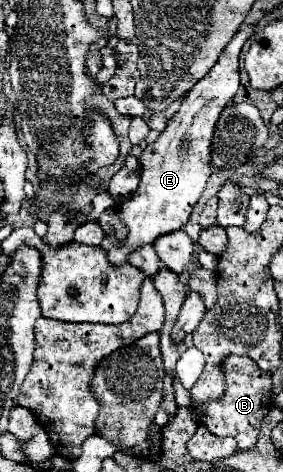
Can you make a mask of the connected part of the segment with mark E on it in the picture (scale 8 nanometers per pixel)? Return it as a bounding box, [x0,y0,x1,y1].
[100,26,254,268]

